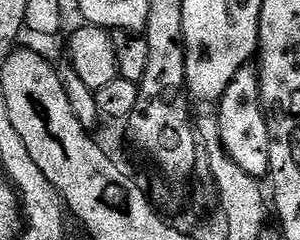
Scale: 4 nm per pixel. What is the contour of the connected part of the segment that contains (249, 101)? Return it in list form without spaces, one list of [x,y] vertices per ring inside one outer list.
[[[256,66],[240,67],[231,77],[231,85],[223,93],[223,97],[216,104],[215,114],[219,121],[219,137],[223,137],[223,145],[246,173],[251,177],[264,180],[271,169],[271,141],[269,139],[269,122],[265,120],[265,106],[261,104],[261,80]]]

